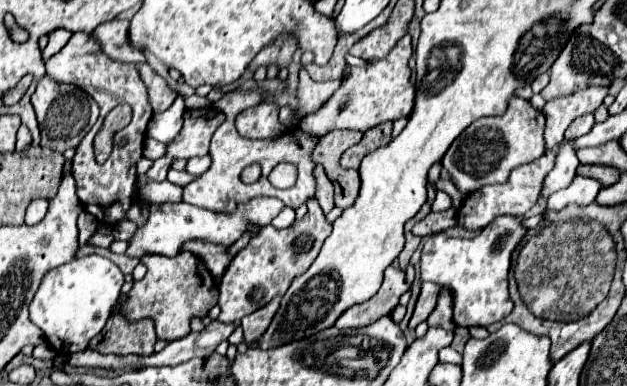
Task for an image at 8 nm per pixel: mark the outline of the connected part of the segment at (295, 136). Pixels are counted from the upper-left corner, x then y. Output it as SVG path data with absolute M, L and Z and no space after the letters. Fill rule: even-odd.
M232 91L232 93L226 93L218 103L214 103L216 109L220 109L226 115L226 121L216 129L216 133L214 133L214 137L210 141L210 153L208 153L210 159L212 159L210 169L204 171L202 175L198 175L192 183L188 183L184 187L184 201L186 203L198 205L202 209L212 209L216 213L230 213L230 211L236 211L238 203L248 203L250 199L260 197L260 195L276 197L276 199L284 201L288 207L292 207L292 209L298 209L308 197L314 197L314 179L312 179L314 163L310 159L310 153L312 153L318 137L308 137L308 135L304 135L300 131L288 131L278 139L254 141L254 139L246 139L246 137L238 135L238 131L234 127L236 115L240 111L244 111L246 107L252 107L252 105L256 105L260 101L262 101L262 95L258 91L248 91L248 93ZM282 161L292 163L298 169L296 185L290 187L290 189L274 189L267 178L272 167L282 163ZM252 163L258 163L262 167L262 177L256 183L248 185L248 183L244 183L240 179L240 173Z

